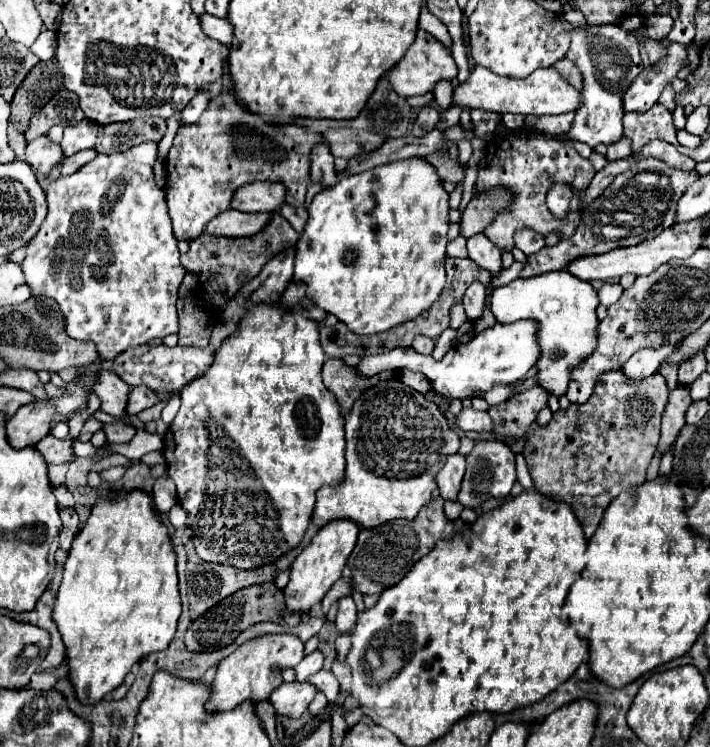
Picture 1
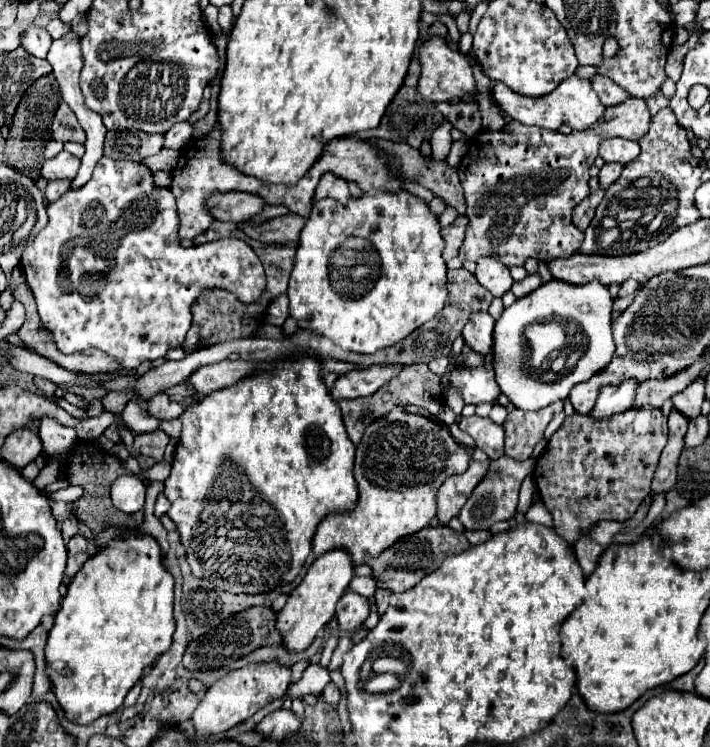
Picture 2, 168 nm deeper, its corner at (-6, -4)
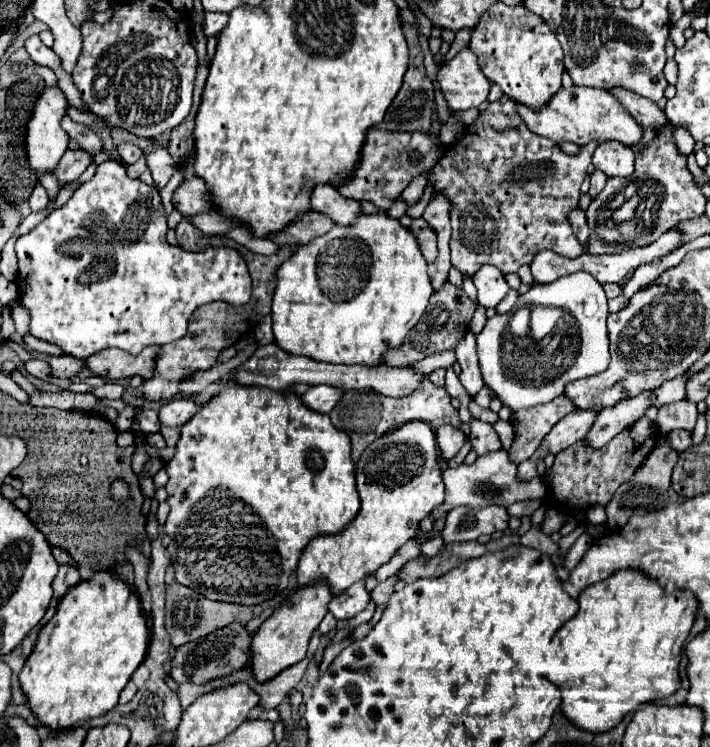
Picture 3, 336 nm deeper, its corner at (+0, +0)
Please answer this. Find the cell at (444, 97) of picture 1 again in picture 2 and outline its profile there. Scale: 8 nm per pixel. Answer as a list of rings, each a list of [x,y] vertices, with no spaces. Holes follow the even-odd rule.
[[[444,119],[444,123],[438,129],[434,129],[434,133],[432,133],[432,139],[430,139],[432,155],[438,161],[444,159],[448,155],[448,151],[450,151],[450,145],[452,145],[450,131],[452,131],[452,123],[448,119]]]

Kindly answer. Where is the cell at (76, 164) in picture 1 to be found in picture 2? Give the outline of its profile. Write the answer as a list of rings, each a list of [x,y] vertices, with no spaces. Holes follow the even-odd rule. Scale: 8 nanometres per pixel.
[[[54,179],[54,181],[50,181],[48,183],[48,187],[46,187],[46,191],[44,191],[44,197],[48,199],[48,203],[50,201],[56,201],[62,193],[66,193],[70,189],[70,181],[58,181],[58,179]]]

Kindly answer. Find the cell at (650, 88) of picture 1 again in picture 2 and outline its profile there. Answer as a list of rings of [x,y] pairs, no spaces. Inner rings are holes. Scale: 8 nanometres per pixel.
[[[628,97],[620,105],[606,107],[602,121],[598,121],[594,129],[584,129],[582,133],[572,131],[570,135],[562,135],[558,131],[526,127],[518,121],[510,121],[498,131],[482,129],[474,139],[470,139],[468,153],[458,169],[468,205],[466,215],[470,219],[464,245],[460,247],[460,257],[476,261],[480,255],[494,255],[506,267],[514,267],[524,265],[526,257],[536,257],[540,261],[574,255],[584,241],[584,233],[572,223],[572,209],[590,195],[588,169],[598,155],[600,141],[614,135],[636,141],[648,131],[650,119],[652,115],[646,101],[640,97]]]

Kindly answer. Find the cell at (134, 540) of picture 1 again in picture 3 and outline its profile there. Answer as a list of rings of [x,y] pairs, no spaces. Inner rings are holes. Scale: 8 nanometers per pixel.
[[[96,573],[60,601],[56,615],[42,627],[32,655],[18,675],[30,711],[40,725],[62,731],[108,713],[148,649],[148,627],[140,599],[114,573]]]

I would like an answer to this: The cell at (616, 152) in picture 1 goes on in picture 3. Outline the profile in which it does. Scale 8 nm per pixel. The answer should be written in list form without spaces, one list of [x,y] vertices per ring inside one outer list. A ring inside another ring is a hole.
[[[594,171],[594,175],[592,175],[592,179],[590,179],[590,197],[594,199],[602,189],[604,189],[604,185],[606,185],[606,179],[608,177],[604,177],[604,173],[600,173],[600,171]]]

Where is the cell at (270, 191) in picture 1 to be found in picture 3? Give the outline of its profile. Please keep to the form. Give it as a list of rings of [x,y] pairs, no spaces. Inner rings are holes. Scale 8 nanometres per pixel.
[[[198,177],[186,179],[186,181],[182,181],[174,189],[174,193],[172,193],[172,205],[176,205],[176,209],[180,209],[180,213],[184,217],[212,211],[212,205],[206,199],[204,181],[198,179]]]

